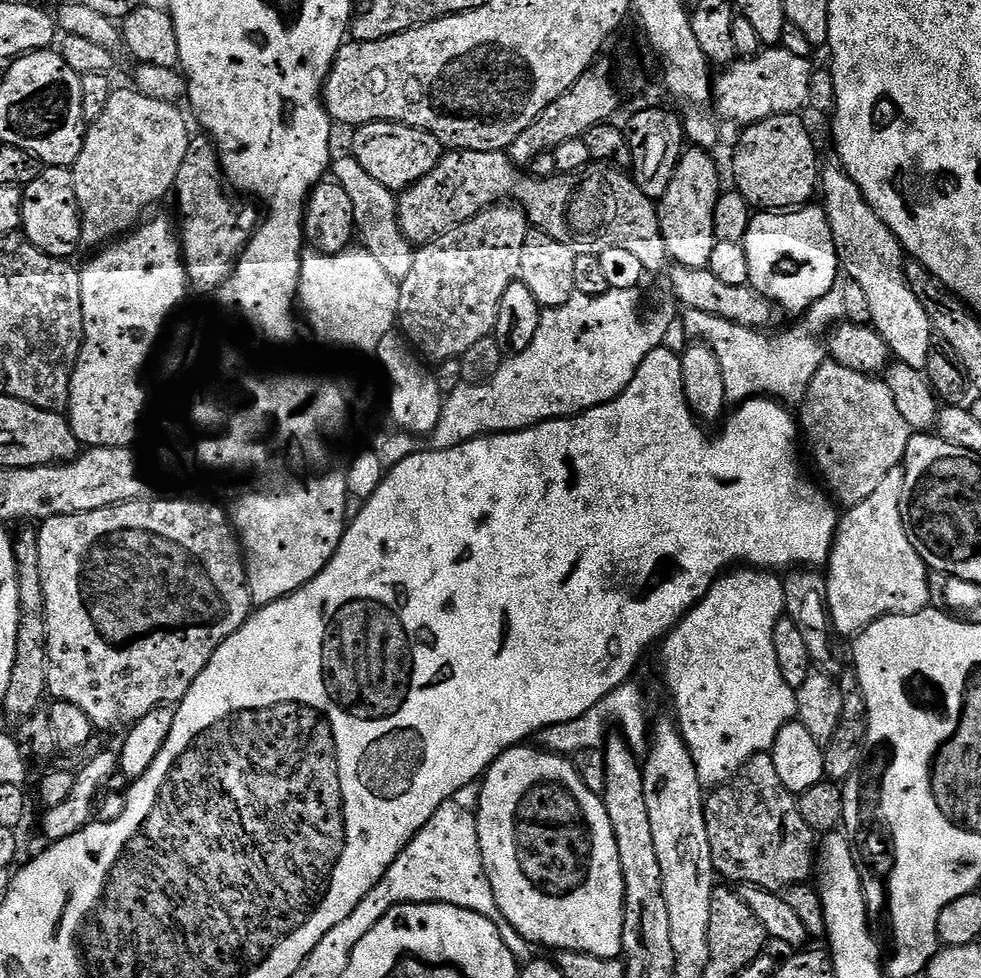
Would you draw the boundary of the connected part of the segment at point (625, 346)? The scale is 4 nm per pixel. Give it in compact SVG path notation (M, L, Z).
M609 288L608 292L601 296L577 294L570 298L570 302L566 302L566 306L543 309L534 342L530 342L526 350L509 355L492 380L487 384L460 382L452 393L444 396L438 426L430 433L431 447L441 452L457 444L456 412L463 408L468 408L467 439L477 440L479 436L490 436L497 432L521 432L533 428L536 424L546 424L550 420L579 416L581 412L618 398L618 394L622 394L626 386L630 386L634 374L638 374L638 370L644 365L644 359L665 343L664 339L676 320L675 303L658 305L656 313L649 320L643 320L640 317L640 294L635 288Z

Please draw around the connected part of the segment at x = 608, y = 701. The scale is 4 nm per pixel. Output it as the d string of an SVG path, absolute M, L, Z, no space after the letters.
M635 683L623 684L616 688L598 706L586 710L582 718L574 718L570 722L558 722L554 726L542 729L538 734L538 744L545 752L552 752L556 756L575 757L576 753L591 748L600 748L609 735L611 724L620 724L619 731L633 750L647 749L650 744L650 724L644 713L644 696L635 688Z

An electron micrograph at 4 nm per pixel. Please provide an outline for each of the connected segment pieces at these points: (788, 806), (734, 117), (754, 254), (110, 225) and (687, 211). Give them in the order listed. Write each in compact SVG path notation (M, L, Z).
M761 754L759 756L751 756L740 768L740 772L734 779L728 781L726 784L719 785L713 792L716 793L714 793L713 796L711 793L711 795L707 797L704 805L704 821L706 822L706 834L710 838L710 854L712 855L712 861L714 862L717 873L719 873L723 879L725 876L728 880L737 880L740 886L752 885L764 891L780 894L783 893L785 888L789 888L795 884L805 883L805 881L813 875L816 853L818 851L817 833L812 831L812 828L806 822L806 818L802 818L797 797L782 784L781 778L778 778L778 771L775 769L771 755Z
M774 46L771 48L763 49L760 53L757 53L754 57L745 57L737 59L735 63L732 65L727 65L720 73L715 77L713 81L713 107L715 115L721 120L728 120L730 122L736 122L740 124L739 126L747 126L750 124L756 124L758 121L765 120L768 117L772 117L774 115L795 115L800 111L804 110L807 107L807 102L809 98L809 90L810 90L810 78L812 77L812 73L814 71L814 65L811 62L798 55L794 54L790 50L784 49L784 46Z
M823 207L795 210L760 210L753 215L743 238L750 262L748 283L777 309L803 314L837 283L838 261L831 226Z
M132 86L120 89L117 87L110 92L109 101L102 114L87 125L82 154L78 154L71 167L74 174L74 194L78 194L80 207L81 245L104 246L123 237L141 223L145 215L143 212L151 204L158 203L167 192L169 195L175 189L178 166L182 166L182 158L186 158L190 139L188 124L180 120L178 109L176 104L158 102L158 98L147 97Z
M695 146L689 147L680 156L678 166L674 170L674 178L670 178L670 186L666 194L658 202L660 210L660 229L666 242L669 257L677 265L685 268L705 267L709 245L699 244L692 240L692 220L710 226L714 222L714 206L722 191L720 172L716 169L716 160L711 151Z

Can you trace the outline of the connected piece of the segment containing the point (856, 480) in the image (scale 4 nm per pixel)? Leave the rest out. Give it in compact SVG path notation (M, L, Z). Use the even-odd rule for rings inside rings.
M825 362L814 375L803 403L798 408L798 424L802 429L803 439L805 436L812 447L816 468L824 475L823 483L827 491L841 505L844 503L844 506L866 502L866 498L870 498L870 494L878 490L882 478L886 478L890 470L901 467L910 435L906 419L902 418L901 411L894 402L894 394L883 379L866 372L850 370L850 366L835 362Z

